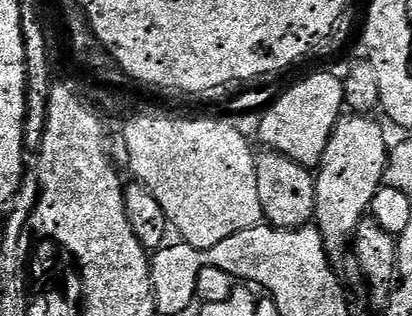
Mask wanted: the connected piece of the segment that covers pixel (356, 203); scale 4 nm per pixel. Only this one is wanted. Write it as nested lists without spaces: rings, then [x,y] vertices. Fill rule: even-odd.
[[[349,113],[341,117],[330,136],[330,144],[326,144],[326,152],[322,156],[318,169],[315,171],[316,180],[316,213],[314,224],[320,229],[324,247],[328,258],[337,271],[344,272],[349,265],[353,265],[354,258],[350,251],[354,246],[356,230],[365,221],[370,207],[377,201],[384,182],[384,170],[388,167],[388,151],[390,142],[384,139],[384,130],[375,122],[375,117],[363,114]]]

